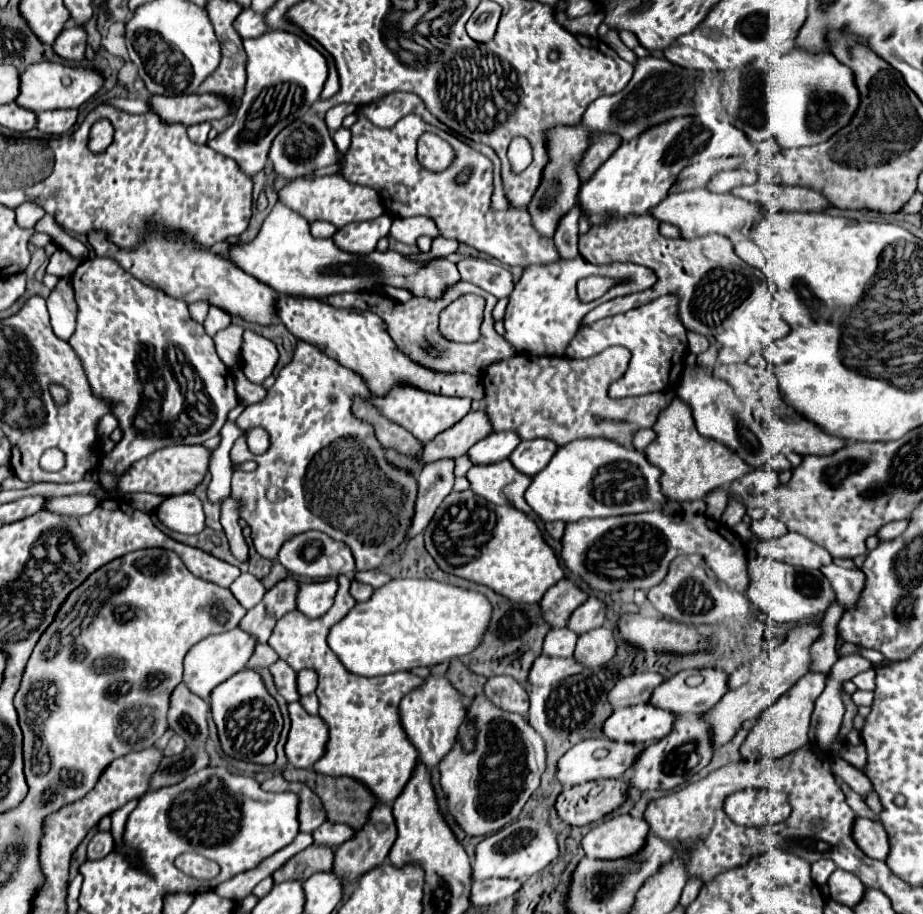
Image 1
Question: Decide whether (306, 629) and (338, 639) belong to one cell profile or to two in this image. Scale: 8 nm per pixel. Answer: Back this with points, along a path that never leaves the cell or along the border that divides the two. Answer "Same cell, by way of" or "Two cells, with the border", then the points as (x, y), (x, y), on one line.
Two cells, with the border (348, 614), (329, 630), (329, 635), (326, 639), (329, 648), (331, 648), (344, 666)

